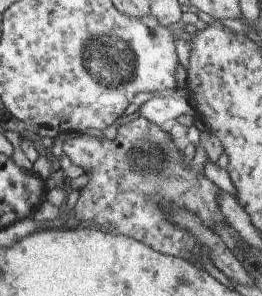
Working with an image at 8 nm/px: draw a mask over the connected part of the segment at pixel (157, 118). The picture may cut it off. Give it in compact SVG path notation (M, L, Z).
M176 88L176 92L167 96L154 97L139 108L140 117L159 126L168 126L183 114L196 116L195 103L191 100L187 88Z

